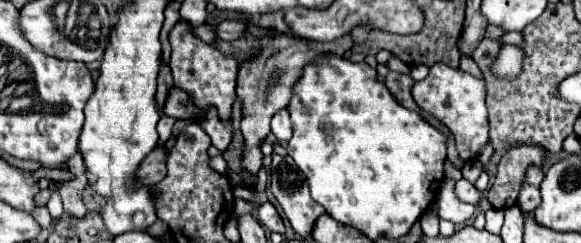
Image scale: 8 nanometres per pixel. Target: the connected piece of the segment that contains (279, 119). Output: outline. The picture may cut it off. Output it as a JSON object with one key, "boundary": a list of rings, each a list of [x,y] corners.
{"boundary":[[[281,109],[279,113],[273,115],[271,133],[277,137],[279,143],[285,143],[285,141],[291,139],[291,121],[289,121],[289,111],[287,109]]]}

